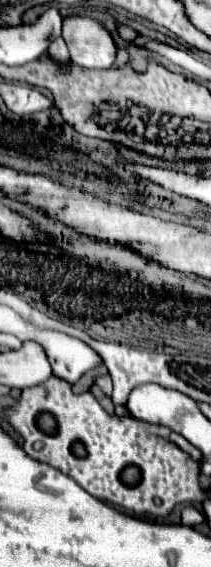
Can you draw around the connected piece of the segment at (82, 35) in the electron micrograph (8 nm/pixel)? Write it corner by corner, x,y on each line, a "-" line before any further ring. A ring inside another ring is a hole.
65,16
63,38
69,46
71,60
85,68
111,68
117,46
109,30
91,16

